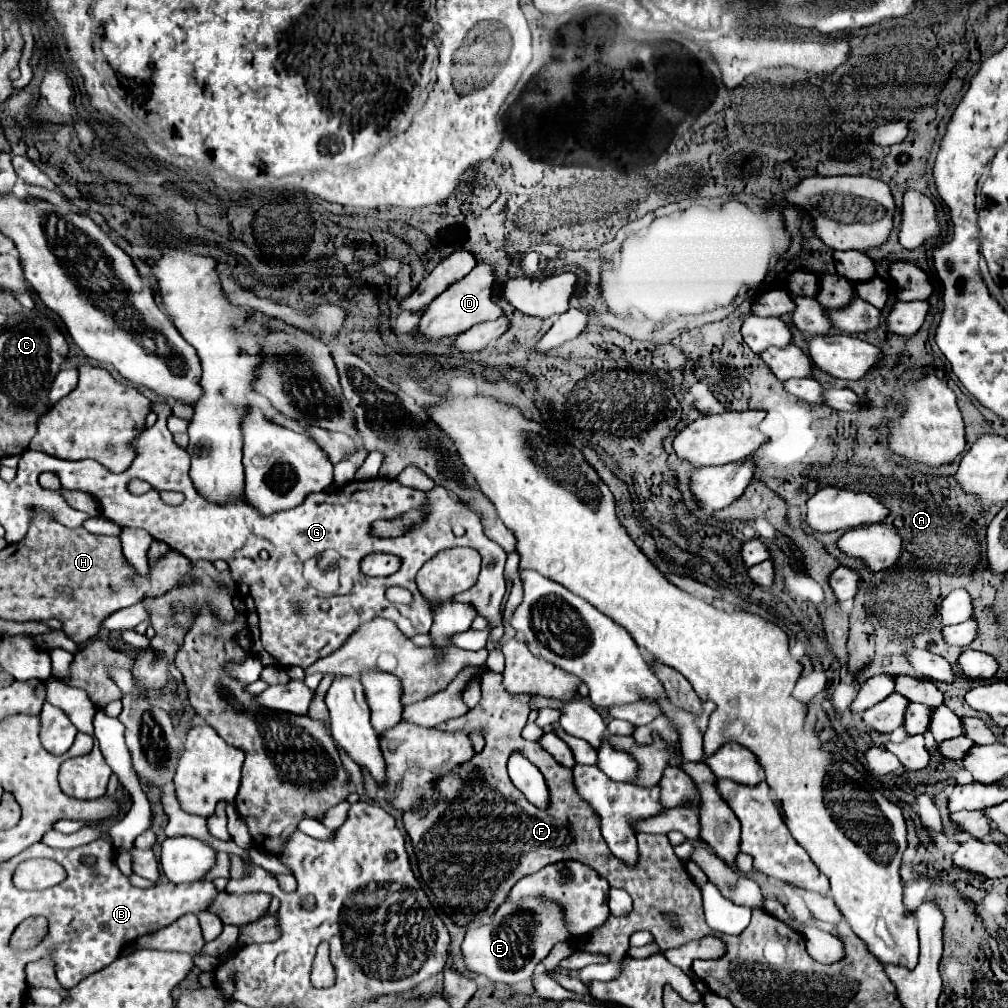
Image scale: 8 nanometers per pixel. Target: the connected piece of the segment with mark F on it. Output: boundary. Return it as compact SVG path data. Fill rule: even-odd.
M487 670L481 676L481 692L483 692L483 698L477 708L473 708L469 714L465 714L461 718L439 724L437 730L445 730L445 732L465 730L469 734L475 730L481 730L485 736L483 752L477 754L475 758L471 758L469 762L457 766L455 772L447 774L445 778L441 778L437 782L435 794L437 794L439 802L431 810L403 814L403 826L411 838L411 844L413 844L415 856L417 856L419 874L425 880L425 884L429 886L429 890L435 894L439 908L453 920L453 924L457 928L471 928L471 926L479 926L481 922L487 922L495 914L495 910L505 902L511 886L519 878L533 874L533 872L541 870L543 866L555 864L559 860L579 860L579 862L591 866L593 870L597 870L603 878L607 878L613 888L621 888L633 898L633 910L627 916L609 916L605 924L591 930L583 938L583 942L577 944L579 950L591 952L591 954L605 954L605 956L609 956L611 962L619 962L627 952L629 936L637 930L649 930L653 934L655 942L659 944L661 952L665 952L667 948L679 948L681 944L709 936L711 930L703 918L699 886L691 880L691 876L687 874L687 870L683 868L679 858L675 856L667 836L639 834L639 856L641 856L639 868L629 870L629 866L625 866L623 862L617 862L617 858L613 858L613 854L605 846L605 840L601 838L597 816L589 810L589 806L585 806L585 802L581 802L581 798L577 798L577 792L573 790L571 768L561 766L537 742L527 742L519 736L521 728L525 726L527 716L529 716L527 702L531 700L531 696L529 694L509 694L501 684L501 674L491 672L491 670ZM515 750L521 750L545 776L545 782L549 788L549 806L547 808L533 806L521 794L521 790L517 790L513 786L513 782L509 780L507 758Z

